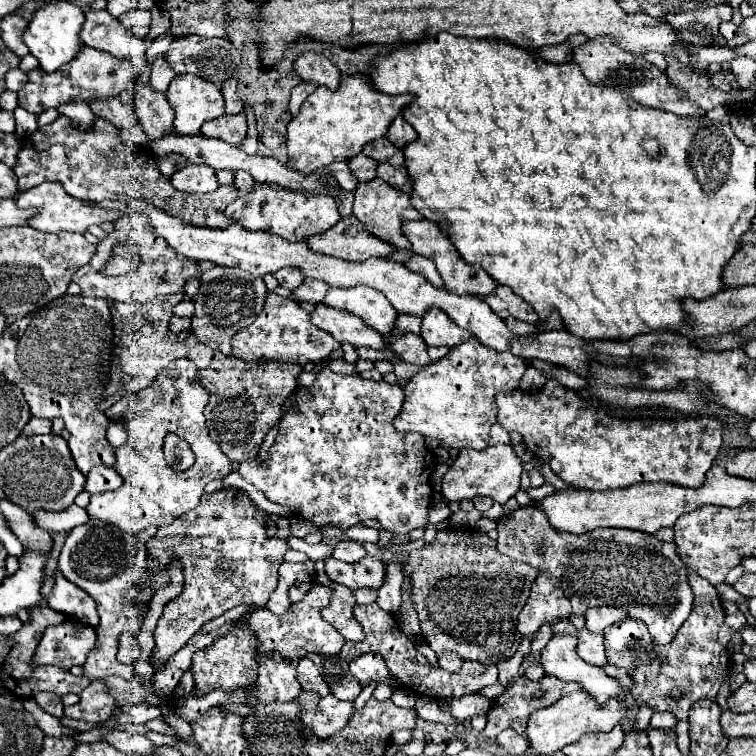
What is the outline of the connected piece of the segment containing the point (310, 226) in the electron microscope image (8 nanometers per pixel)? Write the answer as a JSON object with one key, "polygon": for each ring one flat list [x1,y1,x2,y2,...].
{"polygon":[[260,184,246,198,238,198,236,202,232,202,226,208,226,214,232,216,236,222,240,222,248,230,264,230,290,242,308,240,316,234,322,234,340,220,338,204,332,196,312,194,312,192,306,192,306,194,292,192,286,188,272,188,268,184]]}

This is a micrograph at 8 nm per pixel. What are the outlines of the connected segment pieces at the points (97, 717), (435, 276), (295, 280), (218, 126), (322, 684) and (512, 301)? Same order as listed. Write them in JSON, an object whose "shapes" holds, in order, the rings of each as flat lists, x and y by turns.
{"shapes":[[[94,680,86,690,82,690,80,702,64,708,64,714,70,718,80,718,80,720,98,724,112,714,114,706,116,706,116,700,110,694,106,694,104,682]],[[414,256,406,266,408,266,408,268,412,268,416,274,424,276,424,278,434,286,434,288,444,288,444,282,442,282,442,278,440,278,440,274,438,274,438,270,436,270,434,262,428,262,426,258]],[[284,268,278,270,274,274,274,278,280,282,280,286,284,286,286,290,294,290,302,280,304,280,304,272,300,268]],[[224,114,212,122,206,122,202,126,202,134,220,138,234,146,242,146,244,138,246,138,246,116,244,114,236,114,236,116]],[[302,658,298,662,298,682,302,686,302,690,306,692,316,692,320,696,328,696,330,694,330,686,326,684,326,680,320,676,318,668,314,666,314,662,310,658]],[[498,284,494,288,494,292,490,292,486,296,478,296,478,298,482,298,502,320,508,316,514,316,514,318,530,322,530,324,534,324,538,320,532,306,528,302,524,302,520,296,516,296,508,286]]]}

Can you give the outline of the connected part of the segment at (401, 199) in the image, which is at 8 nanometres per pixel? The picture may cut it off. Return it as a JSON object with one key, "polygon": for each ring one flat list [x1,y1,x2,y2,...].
{"polygon":[[374,178,370,182,358,182,354,190,354,216,368,228,370,234,376,238,396,246,396,248,410,248,410,242,402,234,402,222,406,220,420,220,422,216,412,208,410,194,396,190,388,182,382,182,380,178]]}

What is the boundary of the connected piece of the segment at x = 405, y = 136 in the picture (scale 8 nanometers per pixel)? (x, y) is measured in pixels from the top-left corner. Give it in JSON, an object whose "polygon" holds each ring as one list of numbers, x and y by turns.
{"polygon":[[398,114,396,120,392,122,390,130,388,130,388,140,390,140,390,142,396,142,396,146,404,148,406,144,410,144,410,142,416,140,416,138,418,138,416,130,404,120,402,114]]}

